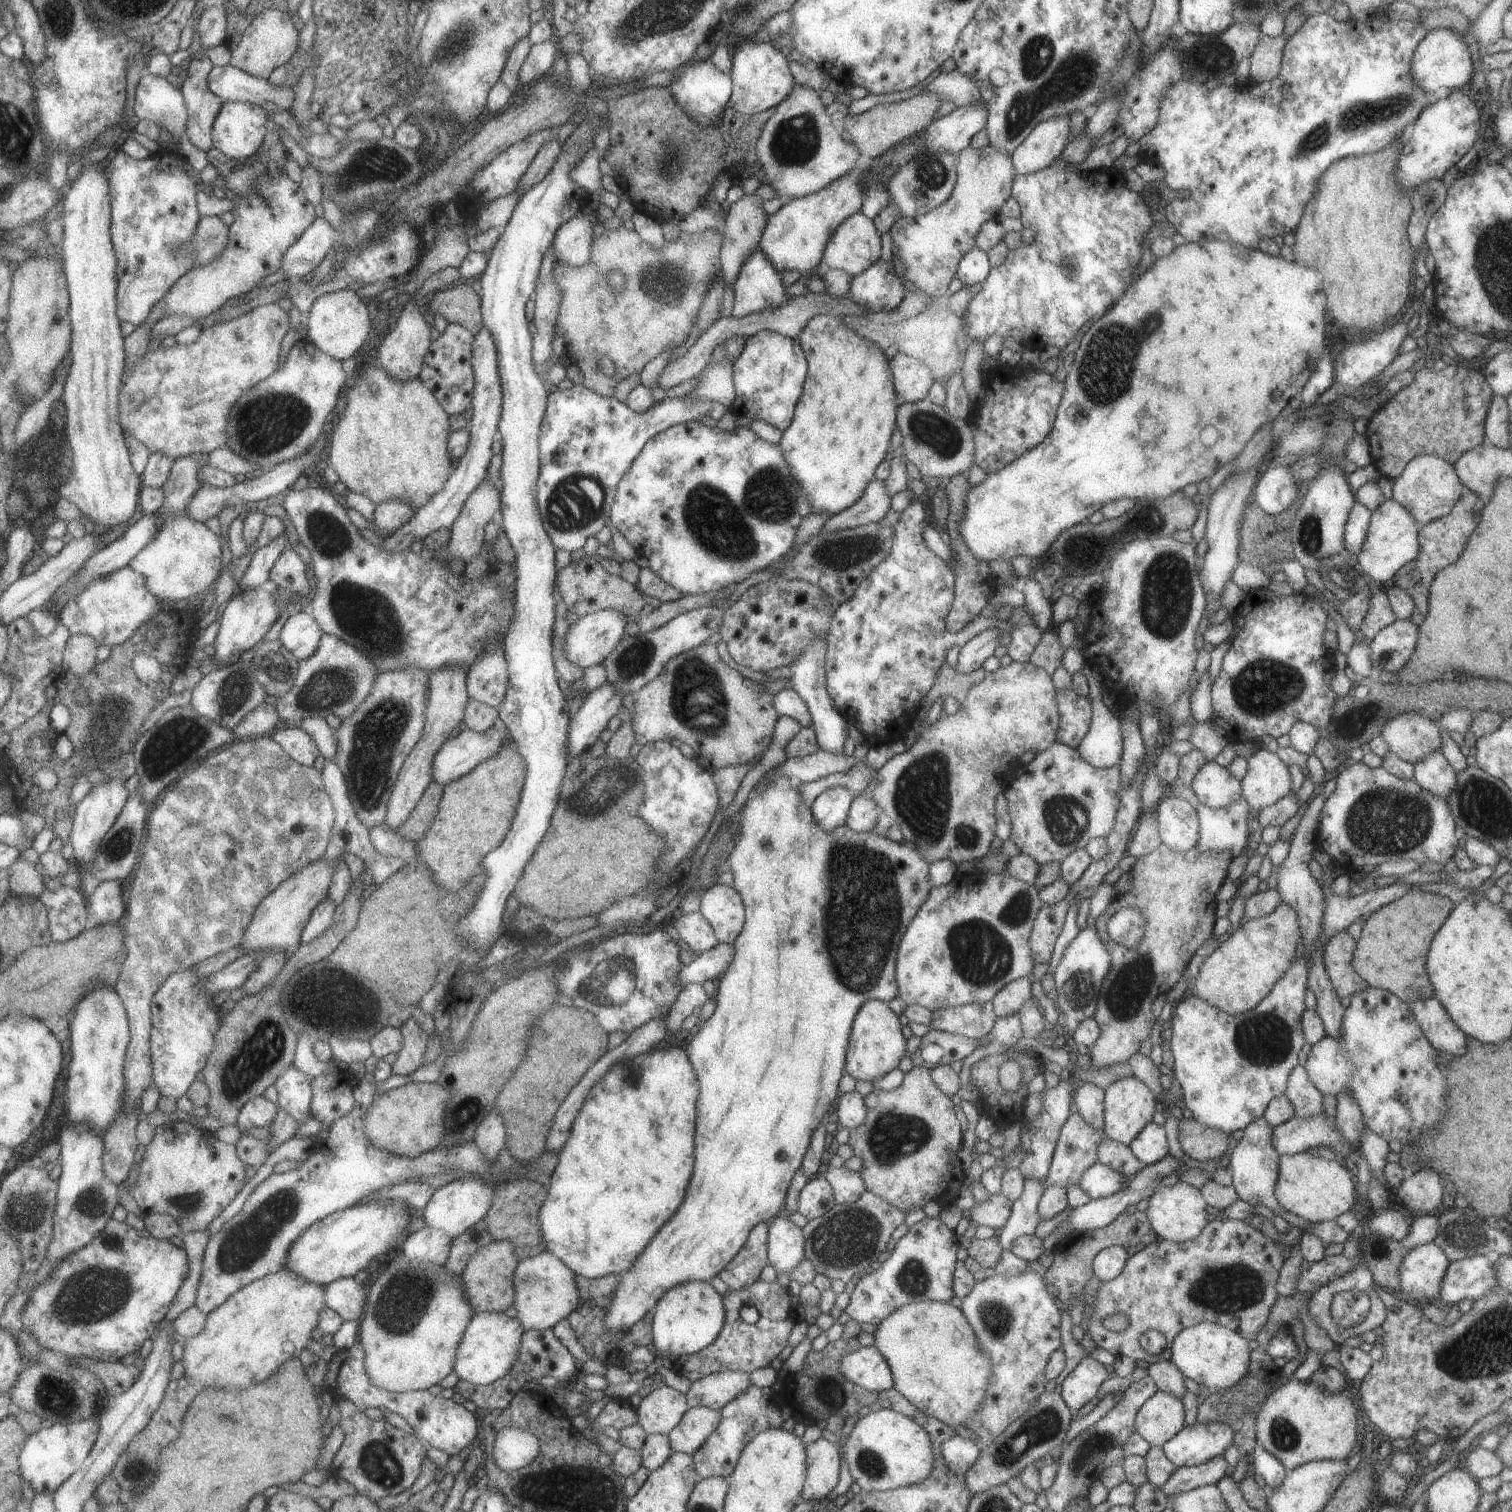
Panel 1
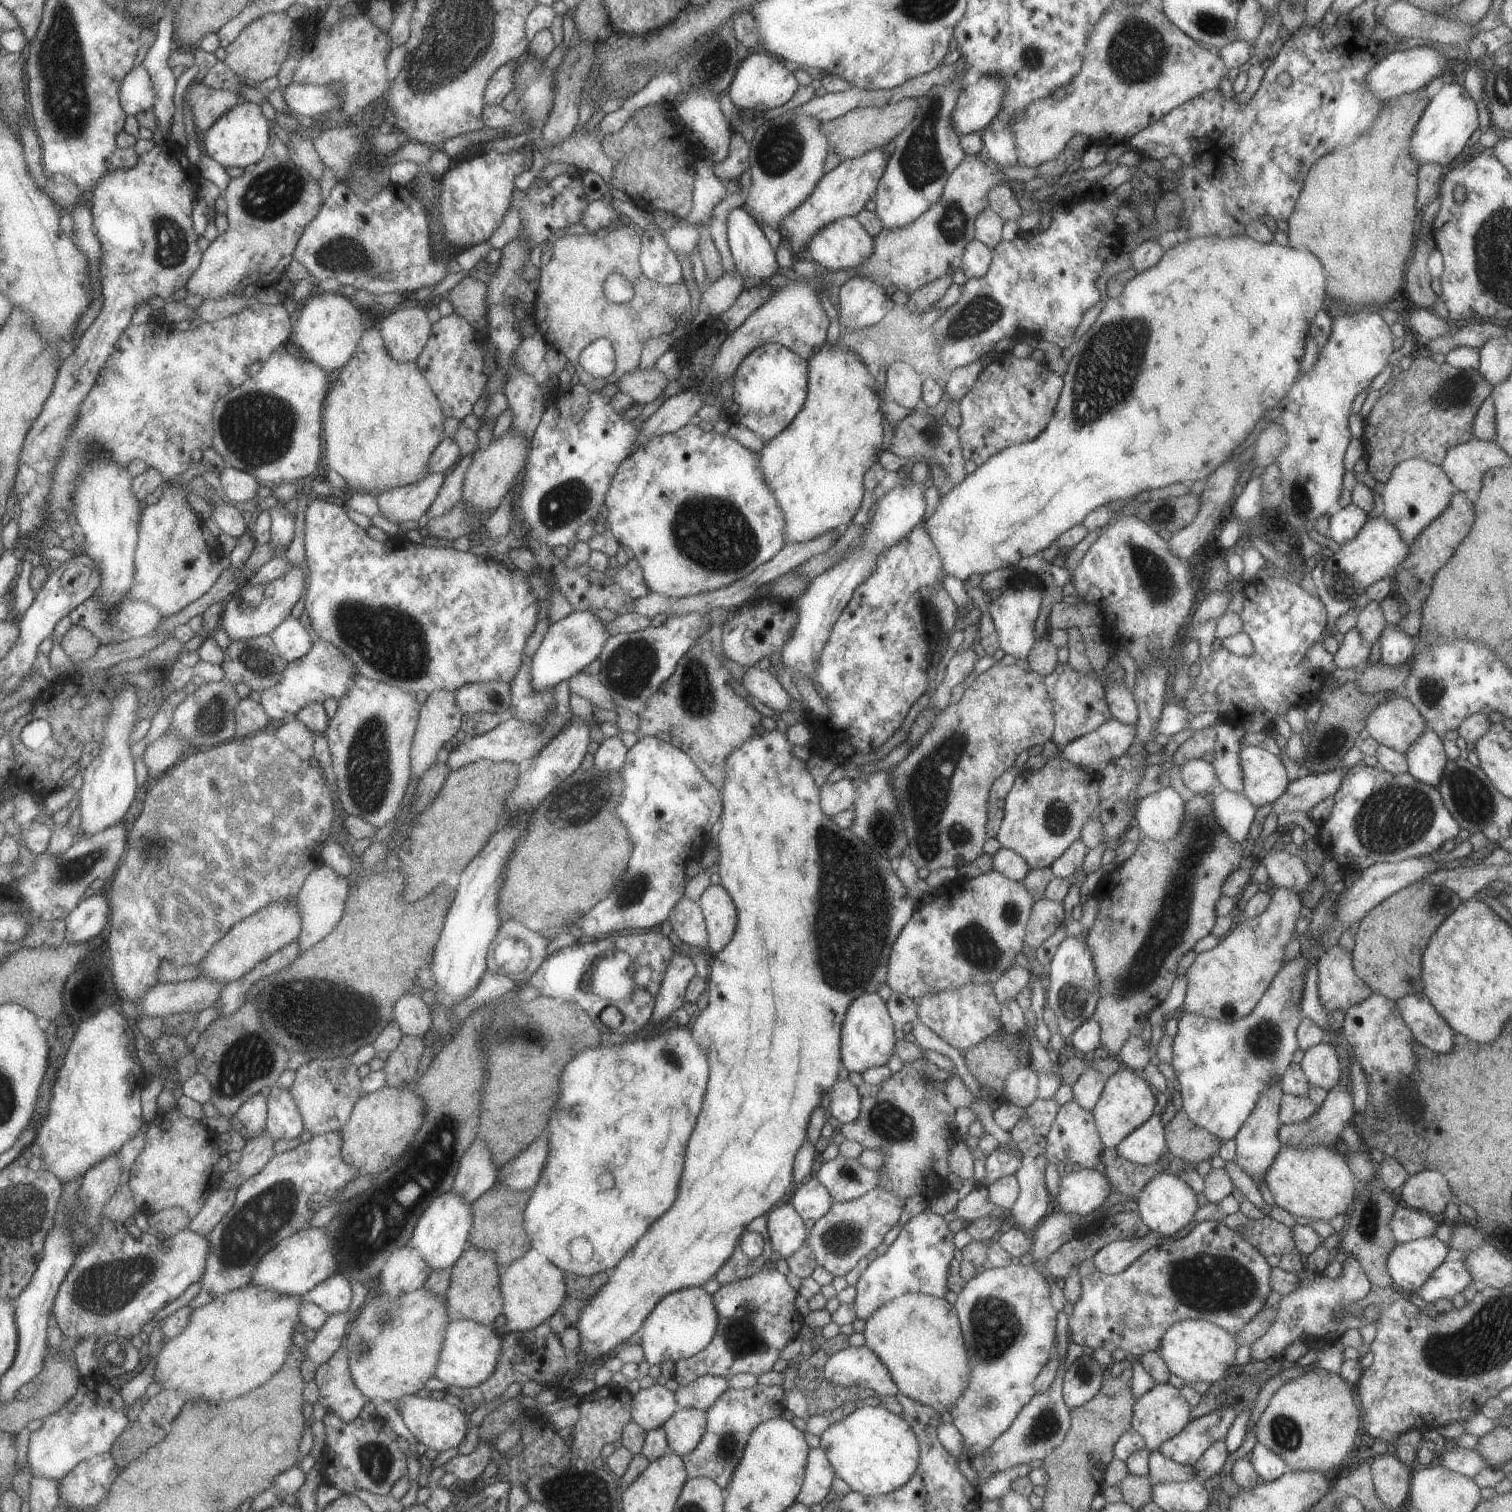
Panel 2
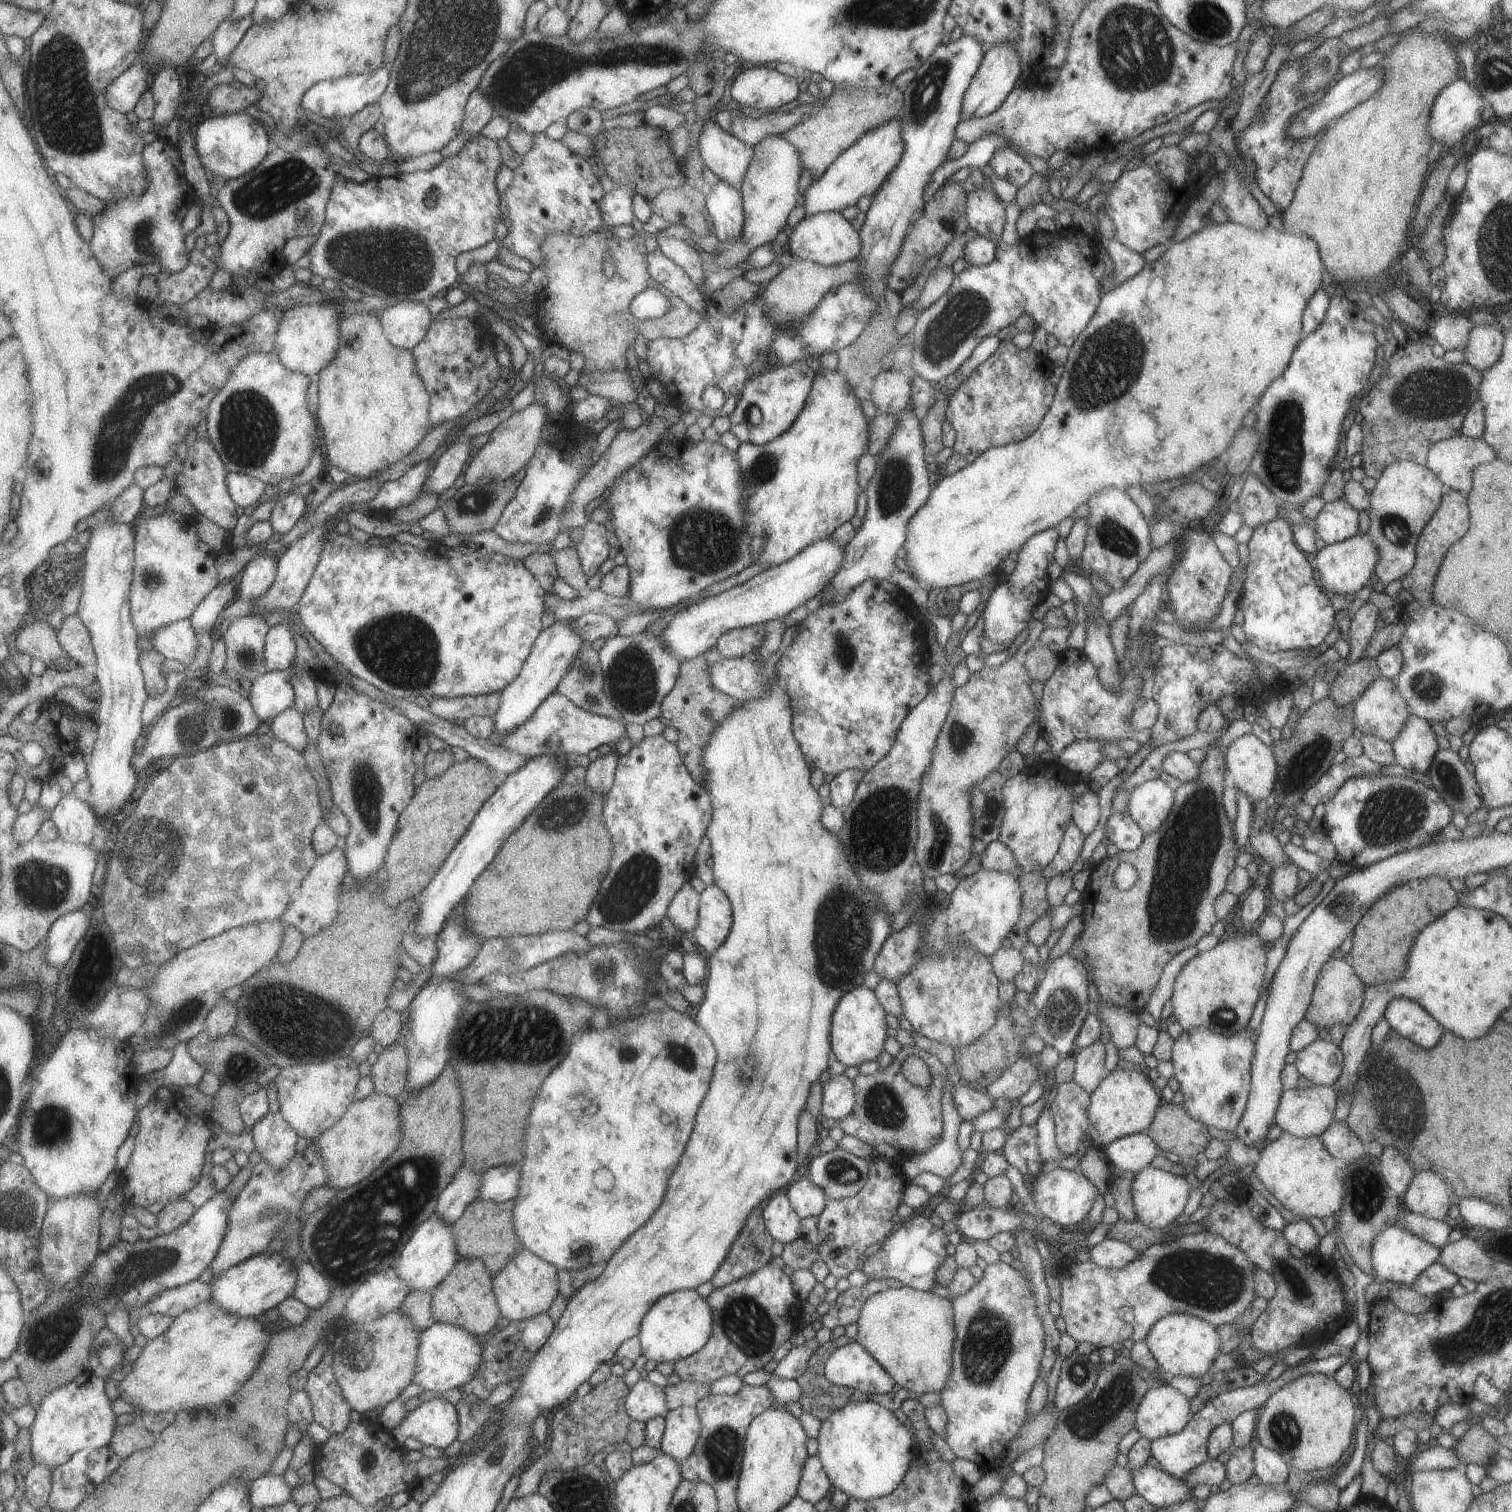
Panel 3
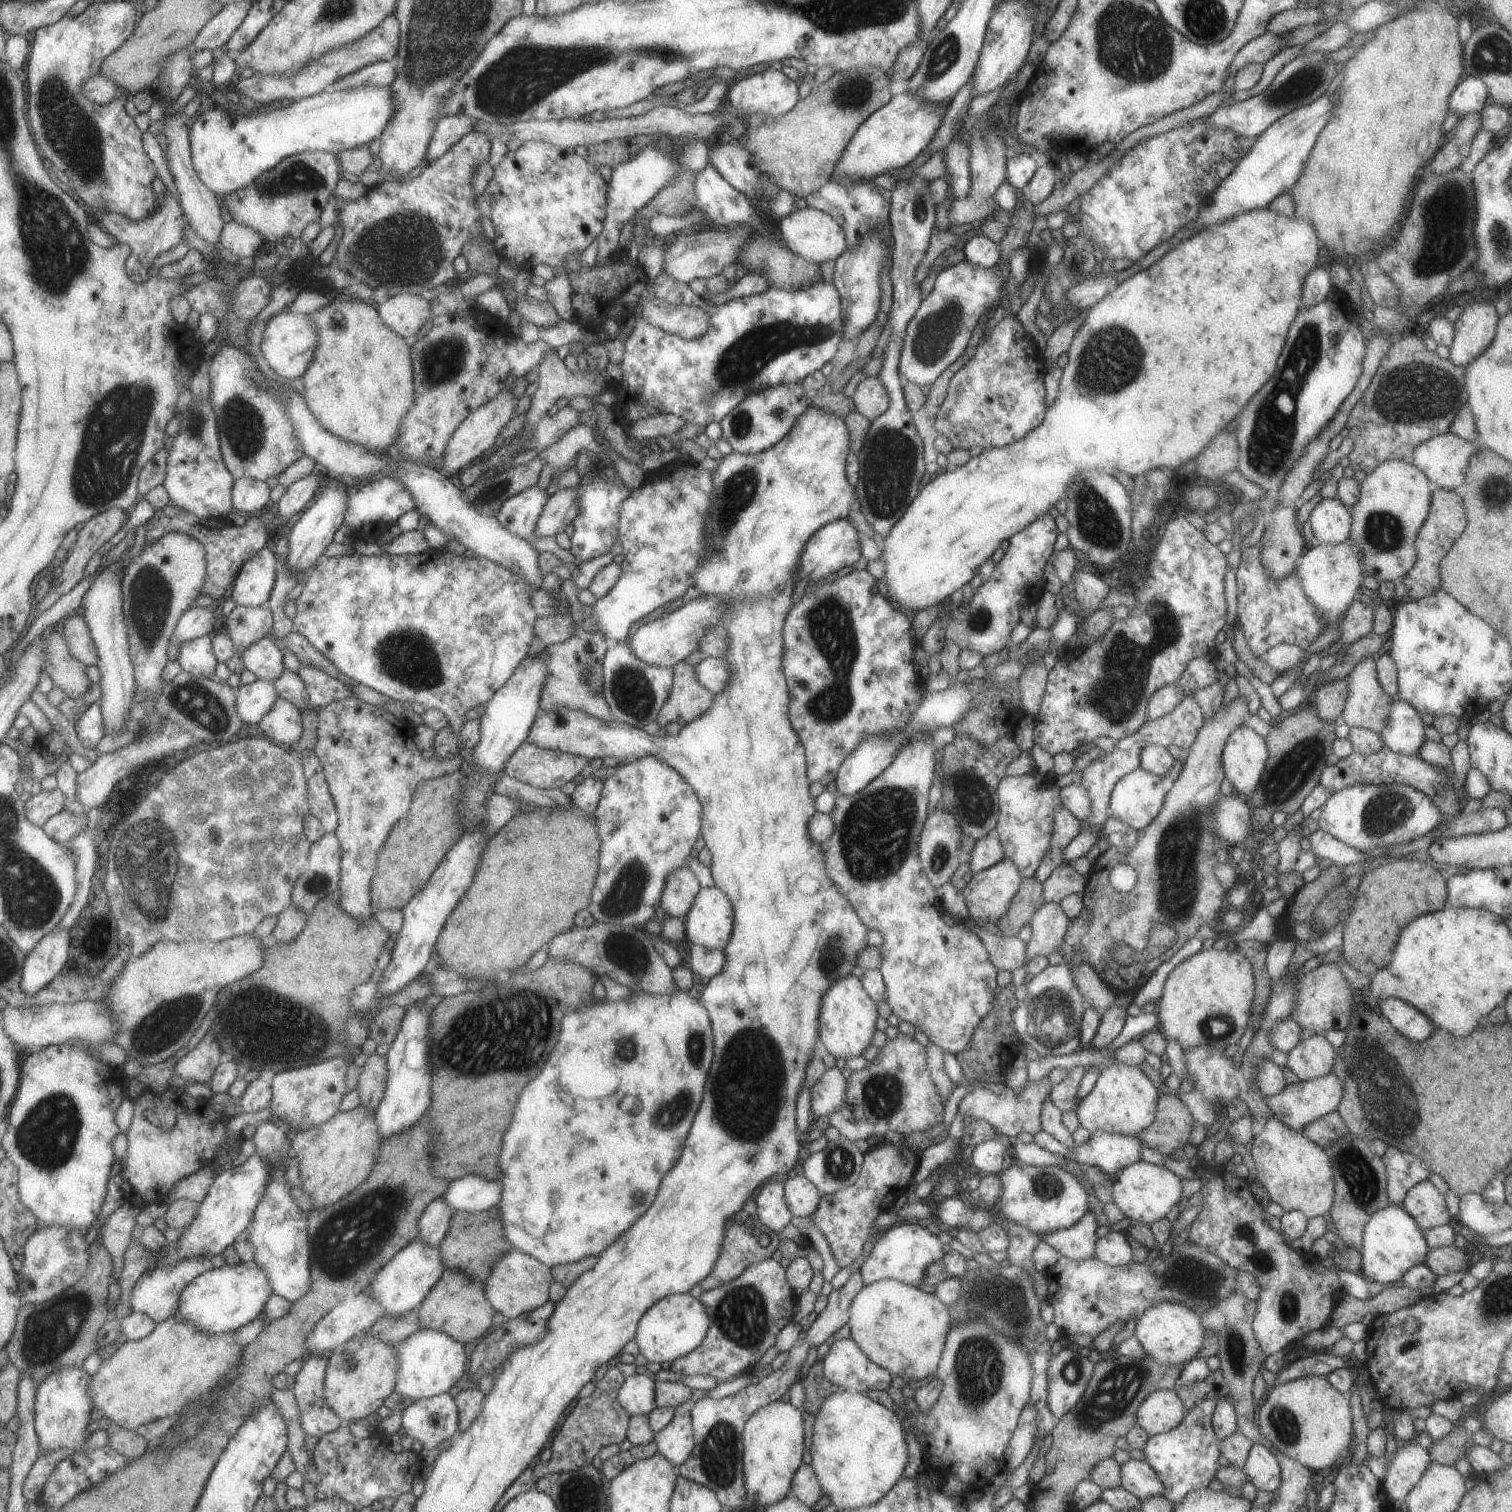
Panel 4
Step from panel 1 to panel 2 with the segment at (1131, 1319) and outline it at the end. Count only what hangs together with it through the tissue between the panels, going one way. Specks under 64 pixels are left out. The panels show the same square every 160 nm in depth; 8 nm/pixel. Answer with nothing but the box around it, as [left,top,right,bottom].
[1068,1221,1271,1358]

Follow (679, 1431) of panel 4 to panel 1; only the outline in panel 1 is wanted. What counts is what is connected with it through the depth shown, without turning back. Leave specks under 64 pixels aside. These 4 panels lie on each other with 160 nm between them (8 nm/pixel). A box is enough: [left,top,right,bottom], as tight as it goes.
[667,1406,720,1454]

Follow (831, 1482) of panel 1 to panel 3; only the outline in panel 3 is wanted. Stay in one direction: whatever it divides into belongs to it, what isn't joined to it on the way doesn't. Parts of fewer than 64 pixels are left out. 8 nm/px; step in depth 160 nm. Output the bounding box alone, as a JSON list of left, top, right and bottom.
[796,1455,831,1505]

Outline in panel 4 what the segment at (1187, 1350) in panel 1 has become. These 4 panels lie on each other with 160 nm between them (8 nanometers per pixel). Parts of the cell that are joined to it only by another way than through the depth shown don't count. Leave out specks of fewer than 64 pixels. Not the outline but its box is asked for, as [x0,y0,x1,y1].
[1134,1301,1208,1366]

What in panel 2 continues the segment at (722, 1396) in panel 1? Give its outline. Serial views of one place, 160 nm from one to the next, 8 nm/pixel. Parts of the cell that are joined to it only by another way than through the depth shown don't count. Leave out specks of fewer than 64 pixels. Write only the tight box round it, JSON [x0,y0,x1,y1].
[674,1375,728,1411]

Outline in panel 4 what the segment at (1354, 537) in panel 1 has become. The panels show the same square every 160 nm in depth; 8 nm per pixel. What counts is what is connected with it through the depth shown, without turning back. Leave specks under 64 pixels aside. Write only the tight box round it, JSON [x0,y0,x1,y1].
[1309,498,1351,544]

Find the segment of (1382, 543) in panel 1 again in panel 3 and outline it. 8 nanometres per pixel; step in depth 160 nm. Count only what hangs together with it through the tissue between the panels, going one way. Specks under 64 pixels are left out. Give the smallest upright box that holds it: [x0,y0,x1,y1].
[1312,533,1378,594]

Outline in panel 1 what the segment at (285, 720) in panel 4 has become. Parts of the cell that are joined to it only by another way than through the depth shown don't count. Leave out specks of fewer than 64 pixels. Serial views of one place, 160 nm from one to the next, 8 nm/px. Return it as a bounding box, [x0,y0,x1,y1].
[273,727,319,767]

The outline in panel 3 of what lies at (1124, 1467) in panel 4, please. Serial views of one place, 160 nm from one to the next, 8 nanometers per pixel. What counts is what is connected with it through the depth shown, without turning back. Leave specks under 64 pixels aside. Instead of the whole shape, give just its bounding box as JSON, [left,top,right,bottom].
[1129,1464,1193,1509]

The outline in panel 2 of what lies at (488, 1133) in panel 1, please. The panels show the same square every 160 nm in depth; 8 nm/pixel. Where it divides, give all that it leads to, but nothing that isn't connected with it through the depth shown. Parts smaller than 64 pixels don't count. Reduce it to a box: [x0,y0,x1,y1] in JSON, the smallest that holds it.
[455,1137,497,1204]

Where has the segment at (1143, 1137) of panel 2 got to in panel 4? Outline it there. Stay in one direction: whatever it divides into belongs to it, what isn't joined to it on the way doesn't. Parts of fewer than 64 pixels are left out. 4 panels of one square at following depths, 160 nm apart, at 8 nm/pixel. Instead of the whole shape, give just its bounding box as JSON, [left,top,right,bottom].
[1065,1131,1143,1176]

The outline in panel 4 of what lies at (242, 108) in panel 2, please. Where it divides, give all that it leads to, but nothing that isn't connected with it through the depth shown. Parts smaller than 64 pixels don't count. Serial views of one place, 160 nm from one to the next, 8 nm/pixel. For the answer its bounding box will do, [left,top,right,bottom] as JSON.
[190,85,397,196]

